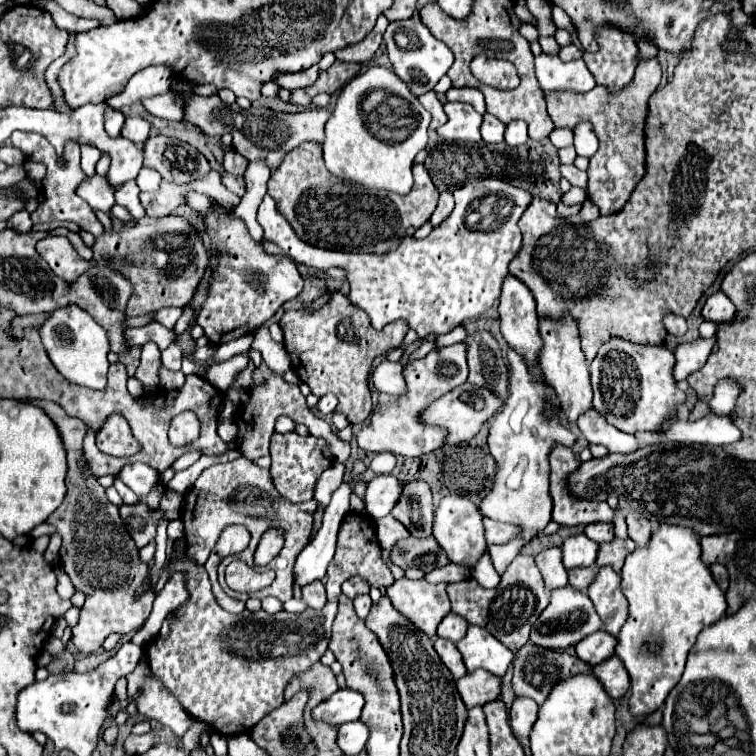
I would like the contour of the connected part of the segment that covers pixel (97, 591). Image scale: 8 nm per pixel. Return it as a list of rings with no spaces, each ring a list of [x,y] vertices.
[[[41,401],[41,409],[53,419],[67,451],[67,495],[61,507],[57,507],[47,521],[57,527],[57,533],[63,539],[59,557],[65,573],[73,581],[75,589],[85,593],[79,623],[73,627],[73,644],[79,652],[89,654],[102,646],[107,635],[125,635],[137,631],[149,619],[153,603],[147,607],[143,601],[135,601],[135,589],[147,579],[149,567],[139,559],[139,549],[129,537],[129,531],[125,531],[119,509],[107,501],[105,489],[97,483],[97,477],[87,467],[83,457],[83,437],[87,425],[67,417],[59,405]]]

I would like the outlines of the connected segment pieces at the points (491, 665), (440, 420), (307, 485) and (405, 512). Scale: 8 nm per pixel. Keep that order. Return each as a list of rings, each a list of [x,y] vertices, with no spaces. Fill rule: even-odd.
[[[469,625],[467,635],[457,643],[457,649],[461,651],[469,671],[485,669],[497,677],[503,677],[513,661],[513,651],[477,625]]]
[[[463,383],[463,385],[455,387],[453,391],[449,391],[447,395],[443,395],[441,399],[437,399],[435,403],[431,403],[421,413],[421,419],[423,419],[423,423],[445,427],[449,431],[449,437],[447,437],[445,445],[455,445],[455,443],[463,443],[463,441],[473,439],[479,433],[481,425],[485,421],[489,421],[501,405],[503,405],[503,399],[497,393],[489,391],[487,387],[477,387],[477,385],[471,385],[471,383]]]
[[[273,433],[271,439],[271,447],[269,447],[269,455],[271,455],[271,477],[275,483],[275,489],[293,503],[299,501],[309,501],[313,499],[313,487],[319,479],[319,475],[331,467],[333,463],[333,455],[329,451],[329,445],[325,439],[321,437],[301,437],[297,433]]]
[[[411,481],[403,489],[403,497],[393,509],[393,517],[401,521],[413,537],[429,537],[433,527],[433,499],[425,481]]]

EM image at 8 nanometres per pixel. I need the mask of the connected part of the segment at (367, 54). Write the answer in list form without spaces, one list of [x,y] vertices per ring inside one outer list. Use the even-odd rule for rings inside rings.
[[[381,15],[377,19],[377,25],[373,27],[373,31],[361,43],[355,43],[355,45],[349,45],[345,49],[335,51],[335,57],[339,61],[347,61],[347,63],[365,63],[365,61],[369,61],[375,55],[375,51],[379,49],[381,37],[383,37],[387,25],[389,25],[389,21],[385,19],[385,15]]]

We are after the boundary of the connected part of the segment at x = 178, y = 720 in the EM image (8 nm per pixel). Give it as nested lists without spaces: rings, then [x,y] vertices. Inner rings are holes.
[[[143,661],[135,671],[127,675],[127,683],[129,683],[129,697],[137,699],[135,705],[141,715],[167,725],[169,729],[173,729],[177,737],[185,735],[193,719],[189,717],[189,713],[185,713],[185,709],[177,703],[177,699],[169,695],[169,689],[159,683],[159,679],[147,669]],[[139,689],[143,689],[143,695],[137,693]]]

